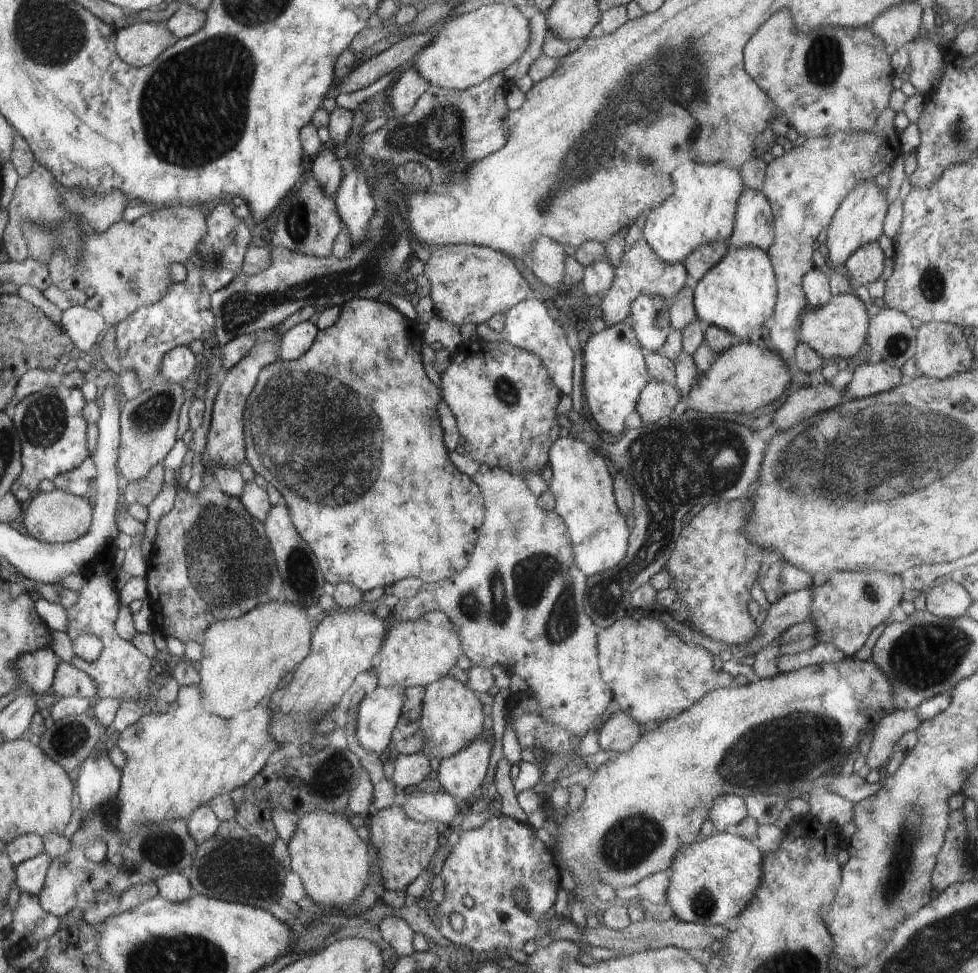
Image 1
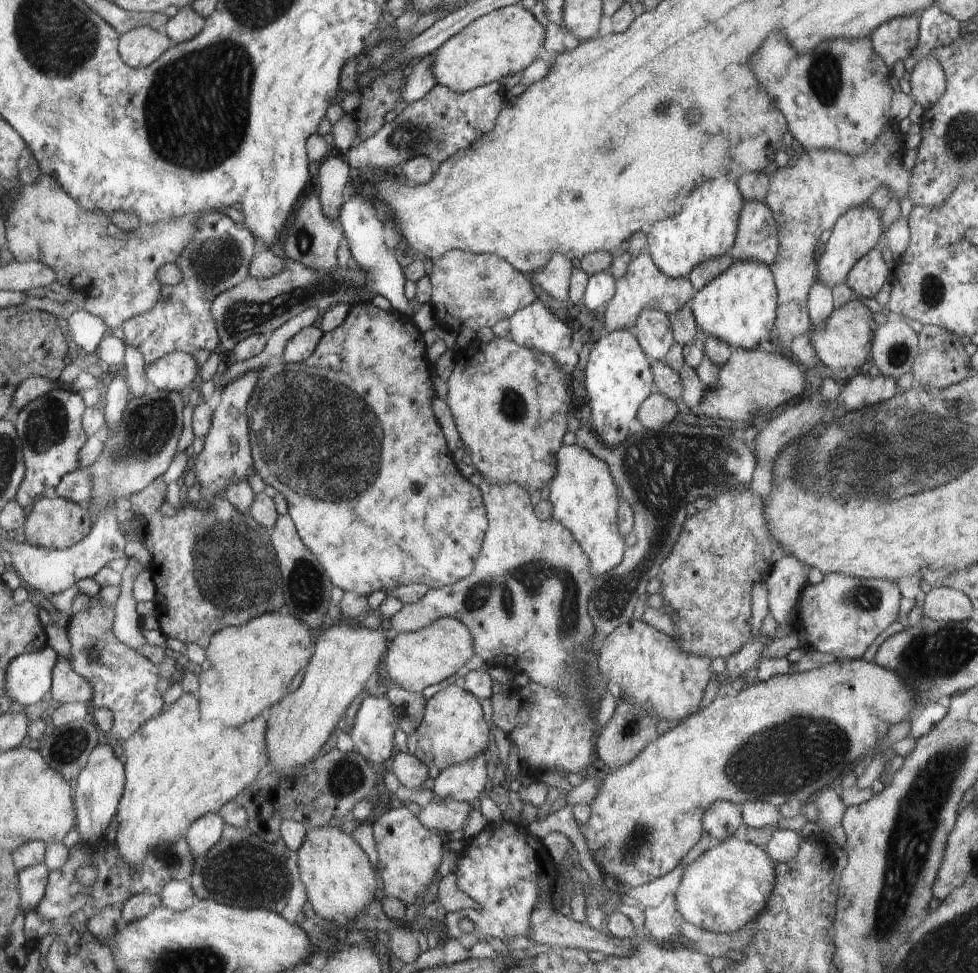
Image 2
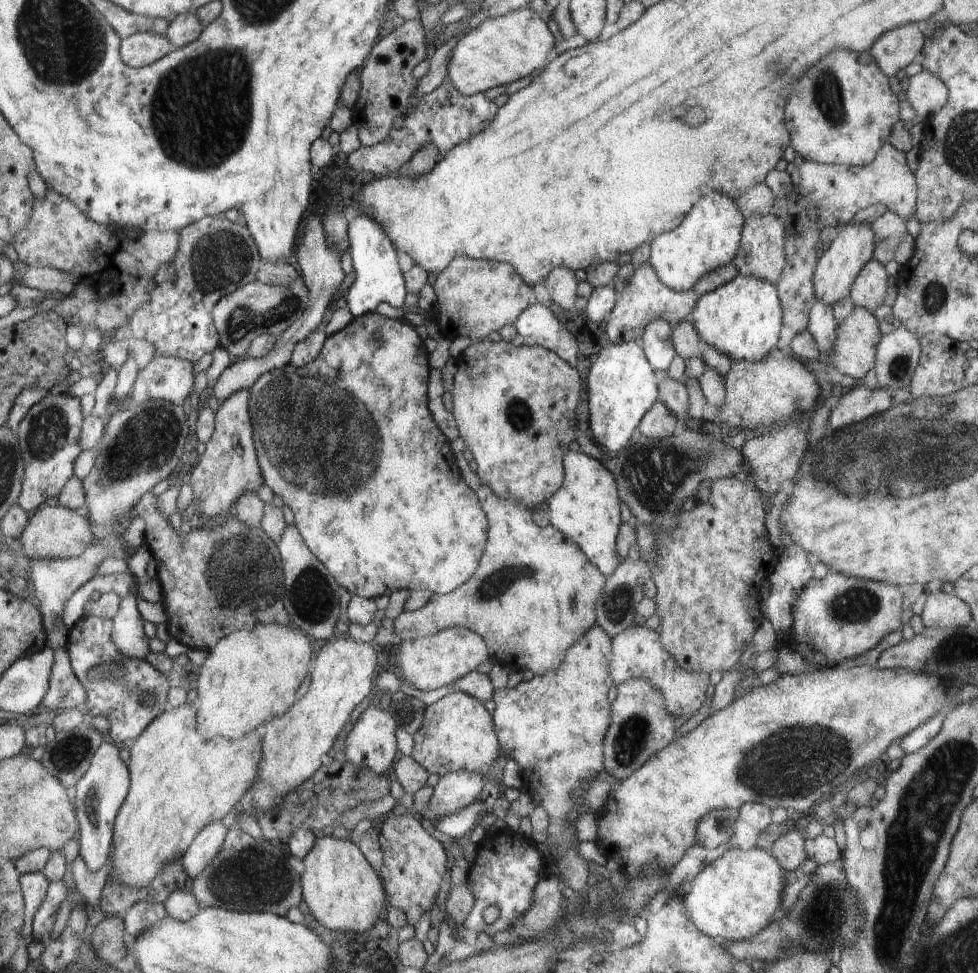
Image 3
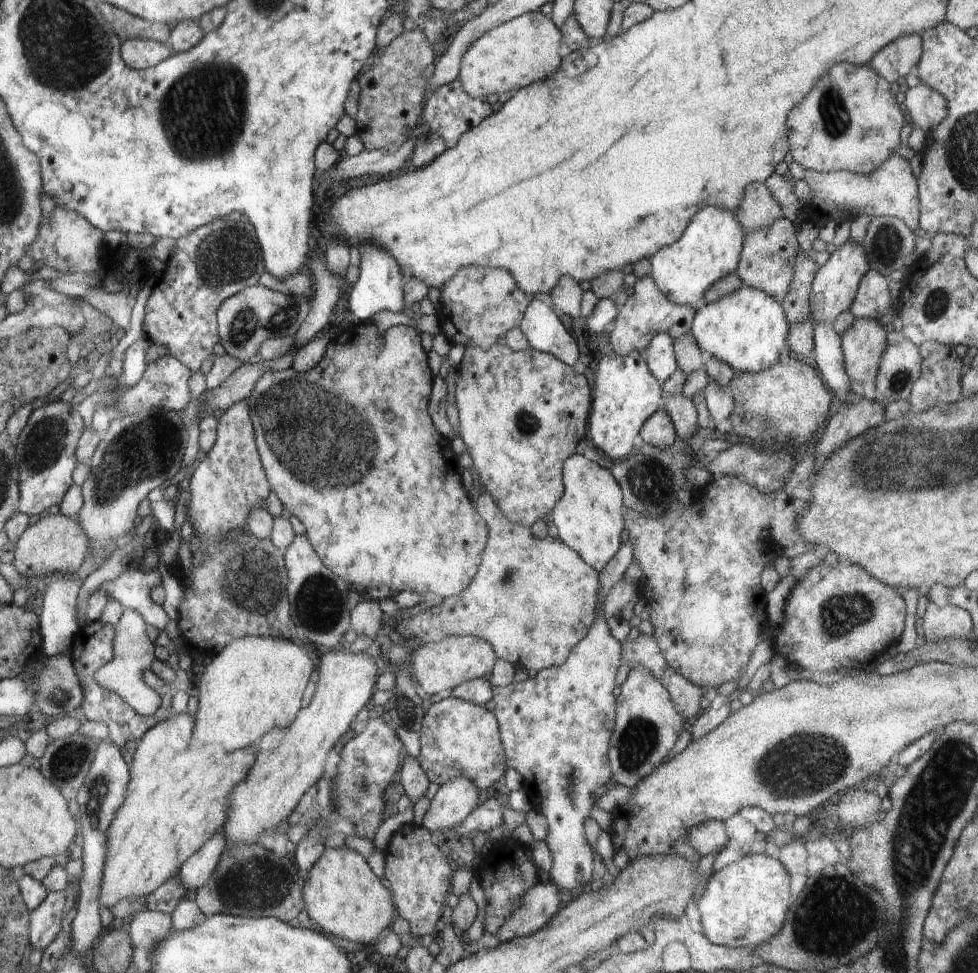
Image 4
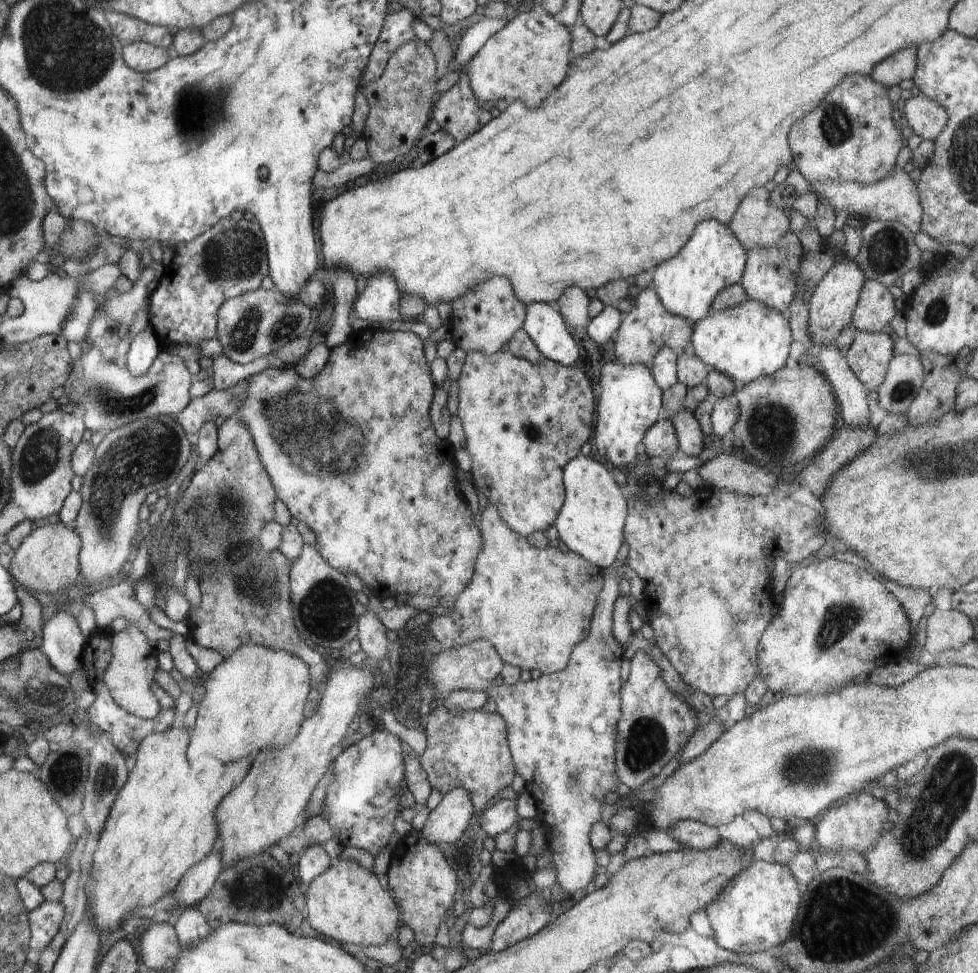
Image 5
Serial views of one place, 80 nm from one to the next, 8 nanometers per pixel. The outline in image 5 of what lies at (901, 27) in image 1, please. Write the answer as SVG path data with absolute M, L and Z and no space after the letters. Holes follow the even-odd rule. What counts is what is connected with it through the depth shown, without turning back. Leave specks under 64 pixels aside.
M908 48L898 52L898 56L892 56L890 60L884 60L874 72L874 82L887 89L899 85L904 80L912 79L917 67L916 48Z

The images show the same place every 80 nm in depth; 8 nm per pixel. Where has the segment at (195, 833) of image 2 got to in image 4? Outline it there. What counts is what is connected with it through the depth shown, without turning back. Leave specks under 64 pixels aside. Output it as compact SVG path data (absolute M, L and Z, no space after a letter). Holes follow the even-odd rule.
M218 833L209 840L209 843L205 844L205 847L196 851L185 862L178 876L180 876L188 896L192 896L194 892L211 880L227 845L224 834Z

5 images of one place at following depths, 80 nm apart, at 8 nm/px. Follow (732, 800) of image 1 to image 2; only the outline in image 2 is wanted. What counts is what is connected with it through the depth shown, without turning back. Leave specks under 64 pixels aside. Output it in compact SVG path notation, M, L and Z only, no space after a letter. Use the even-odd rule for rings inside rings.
M718 801L706 810L703 826L713 843L720 843L736 836L737 828L742 822L741 806Z

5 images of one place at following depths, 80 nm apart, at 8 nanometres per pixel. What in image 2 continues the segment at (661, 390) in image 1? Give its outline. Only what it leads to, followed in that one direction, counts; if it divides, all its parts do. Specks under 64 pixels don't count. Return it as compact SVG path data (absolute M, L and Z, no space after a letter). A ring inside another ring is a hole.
M656 392L641 404L638 420L644 429L659 431L670 424L679 414L678 402L671 401L666 395Z

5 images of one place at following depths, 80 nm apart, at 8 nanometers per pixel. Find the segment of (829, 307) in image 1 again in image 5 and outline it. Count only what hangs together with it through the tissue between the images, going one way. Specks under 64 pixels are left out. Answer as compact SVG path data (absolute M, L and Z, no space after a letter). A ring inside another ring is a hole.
M857 331L852 346L847 350L846 360L849 369L869 392L881 386L894 355L894 341L887 331Z

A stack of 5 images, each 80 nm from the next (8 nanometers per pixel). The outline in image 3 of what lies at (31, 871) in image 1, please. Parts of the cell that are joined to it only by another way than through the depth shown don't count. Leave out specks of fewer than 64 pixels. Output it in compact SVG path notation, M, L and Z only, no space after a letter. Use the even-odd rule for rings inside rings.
M42 873L20 875L21 891L25 893L25 935L26 941L32 941L31 928L37 908L44 902L50 882Z

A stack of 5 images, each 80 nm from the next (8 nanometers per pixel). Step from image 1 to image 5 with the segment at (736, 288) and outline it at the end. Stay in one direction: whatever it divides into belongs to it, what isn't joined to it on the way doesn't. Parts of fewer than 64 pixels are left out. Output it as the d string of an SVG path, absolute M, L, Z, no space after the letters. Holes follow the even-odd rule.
M748 299L740 306L711 313L693 327L691 351L711 369L735 382L736 389L782 371L790 350L788 319L779 312Z

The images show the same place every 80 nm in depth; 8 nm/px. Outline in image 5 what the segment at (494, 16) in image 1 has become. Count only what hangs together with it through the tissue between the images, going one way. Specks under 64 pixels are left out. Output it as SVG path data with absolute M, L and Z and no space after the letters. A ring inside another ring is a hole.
M538 4L524 7L519 13L486 42L465 69L478 100L494 100L499 105L518 99L528 108L538 108L540 102L567 79L571 64L568 54L574 36Z

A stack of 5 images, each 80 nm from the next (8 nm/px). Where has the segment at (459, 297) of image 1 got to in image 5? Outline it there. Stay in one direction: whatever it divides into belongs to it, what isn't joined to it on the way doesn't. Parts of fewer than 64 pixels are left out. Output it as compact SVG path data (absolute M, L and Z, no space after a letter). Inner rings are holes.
M506 278L485 281L450 305L453 311L448 328L454 344L466 353L480 351L485 352L486 356L500 351L514 333L523 328L527 313L527 306L514 296L513 288Z

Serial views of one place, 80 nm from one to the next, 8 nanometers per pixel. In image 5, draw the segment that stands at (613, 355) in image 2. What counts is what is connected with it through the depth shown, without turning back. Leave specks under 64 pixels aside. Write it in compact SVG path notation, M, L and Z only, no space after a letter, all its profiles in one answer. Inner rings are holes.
M618 360L602 366L599 382L602 394L599 398L597 435L594 438L594 446L600 456L612 462L614 466L630 468L636 462L638 444L644 440L653 424L663 416L664 392L646 365L623 365Z

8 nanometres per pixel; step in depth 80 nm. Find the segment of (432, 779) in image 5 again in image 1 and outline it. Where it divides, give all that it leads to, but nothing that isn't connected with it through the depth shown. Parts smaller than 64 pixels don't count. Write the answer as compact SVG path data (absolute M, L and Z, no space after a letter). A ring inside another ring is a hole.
M449 676L438 679L436 683L424 688L419 729L424 732L425 742L422 753L428 760L438 758L441 762L451 756L458 755L466 747L470 747L482 734L482 704L474 696L470 687L456 682Z

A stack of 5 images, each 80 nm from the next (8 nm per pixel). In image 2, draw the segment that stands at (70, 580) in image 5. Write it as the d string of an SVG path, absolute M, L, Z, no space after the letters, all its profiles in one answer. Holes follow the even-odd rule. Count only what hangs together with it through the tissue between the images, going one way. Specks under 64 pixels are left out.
M42 497L34 503L31 513L25 518L25 542L42 548L69 549L81 542L92 530L94 518L86 506L80 506L60 497Z

